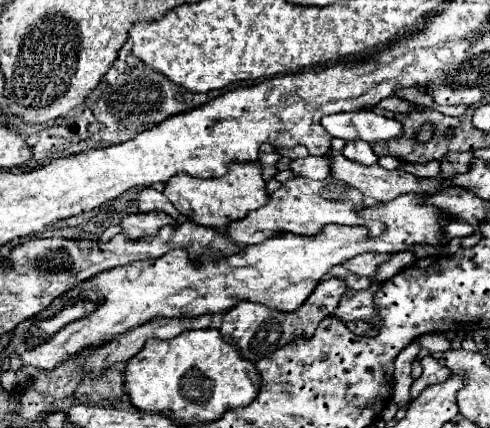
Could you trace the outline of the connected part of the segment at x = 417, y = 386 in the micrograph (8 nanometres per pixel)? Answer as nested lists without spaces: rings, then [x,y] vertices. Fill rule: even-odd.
[[[424,356],[422,358],[422,366],[424,366],[422,376],[418,380],[414,380],[414,384],[412,384],[412,398],[416,398],[426,386],[442,382],[442,380],[446,380],[450,376],[448,368],[438,364],[438,360],[434,356]]]

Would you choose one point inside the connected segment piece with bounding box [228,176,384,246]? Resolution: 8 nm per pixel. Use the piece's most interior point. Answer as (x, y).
(301, 206)

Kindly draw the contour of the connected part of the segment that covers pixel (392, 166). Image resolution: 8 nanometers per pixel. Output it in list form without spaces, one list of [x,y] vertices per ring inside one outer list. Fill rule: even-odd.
[[[382,156],[380,160],[378,160],[378,164],[382,166],[382,168],[386,168],[386,170],[398,170],[398,168],[402,168],[404,164],[408,164],[406,160],[400,160],[400,158],[396,158],[396,156]]]

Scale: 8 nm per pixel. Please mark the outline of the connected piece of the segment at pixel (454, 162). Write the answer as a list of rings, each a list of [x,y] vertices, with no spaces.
[[[460,152],[460,154],[448,154],[442,158],[442,166],[440,166],[440,176],[442,178],[450,178],[454,174],[462,174],[468,172],[470,164],[474,160],[472,152]]]

